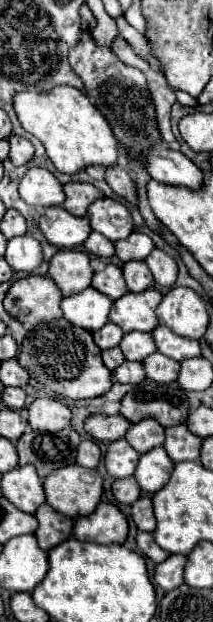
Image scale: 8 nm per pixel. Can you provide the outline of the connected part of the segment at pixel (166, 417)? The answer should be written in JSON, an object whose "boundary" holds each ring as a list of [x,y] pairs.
{"boundary":[[[143,380],[121,400],[121,414],[133,424],[145,418],[155,418],[169,428],[169,424],[177,426],[175,422],[183,424],[187,420],[189,400],[177,382],[159,384],[153,380]]]}

